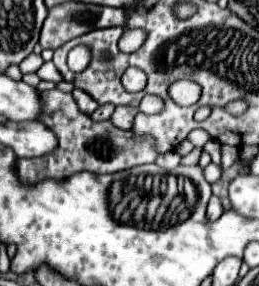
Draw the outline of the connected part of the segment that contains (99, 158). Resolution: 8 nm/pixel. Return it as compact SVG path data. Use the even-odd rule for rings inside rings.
M50 90L42 92L42 102L46 102L46 114L42 114L40 122L50 126L54 134L58 134L58 150L54 154L46 154L40 158L20 158L16 160L16 170L24 182L38 182L44 178L68 178L80 170L88 170L94 174L108 174L108 172L118 172L118 170L128 170L140 164L156 162L158 150L154 146L152 136L136 136L132 130L122 130L116 128L110 120L104 122L94 122L88 114L80 112L76 100L72 94L60 92L60 90Z

